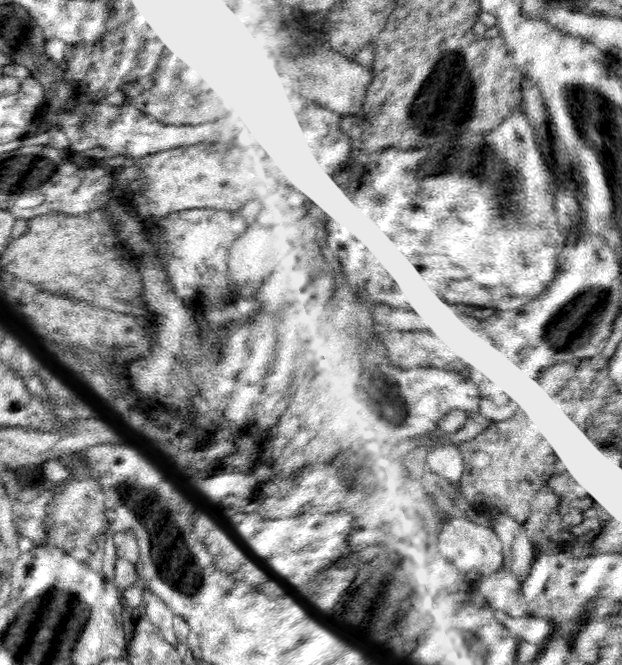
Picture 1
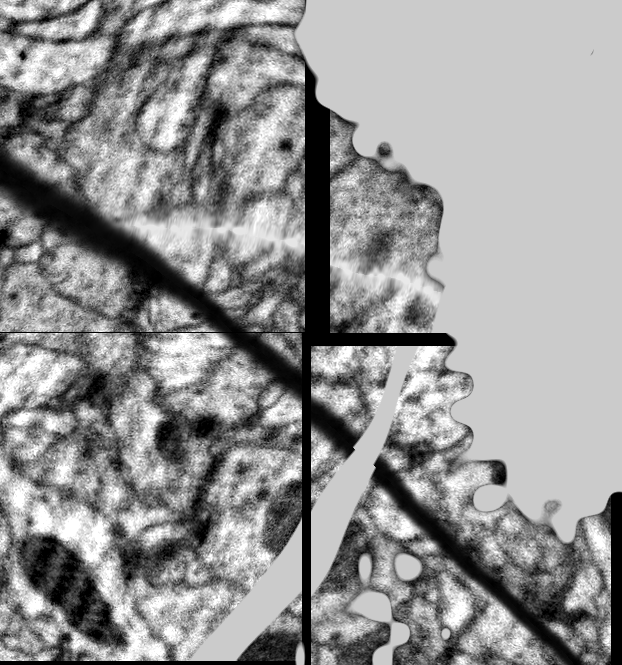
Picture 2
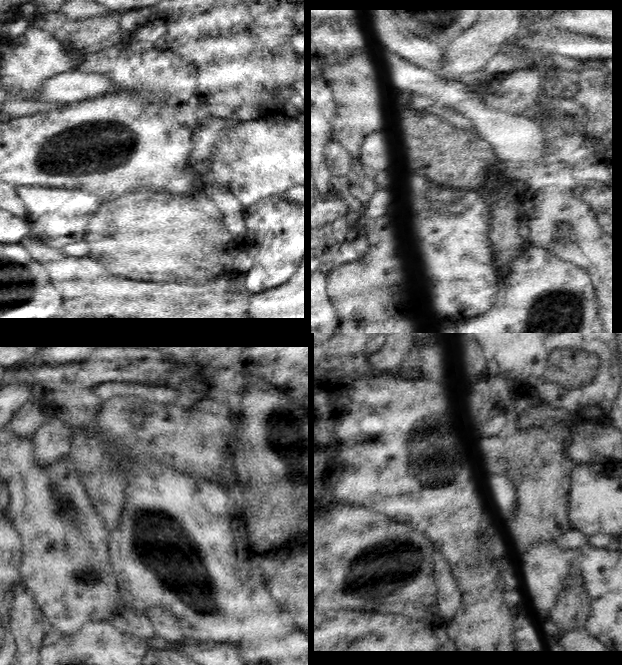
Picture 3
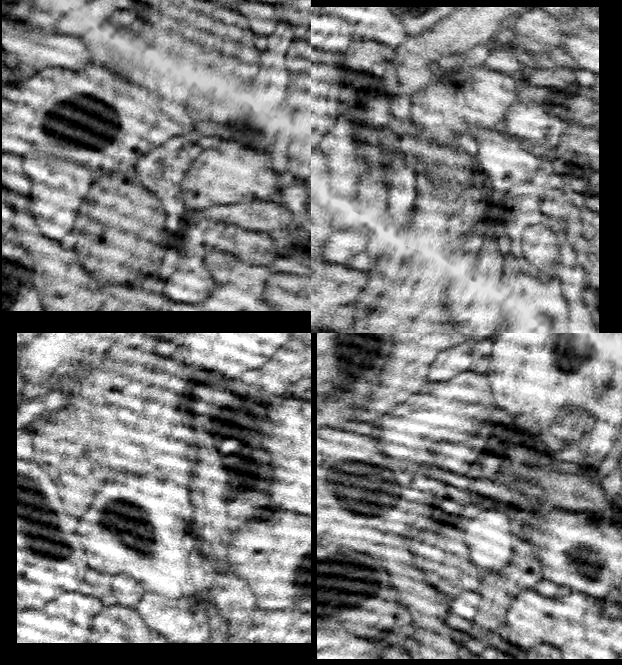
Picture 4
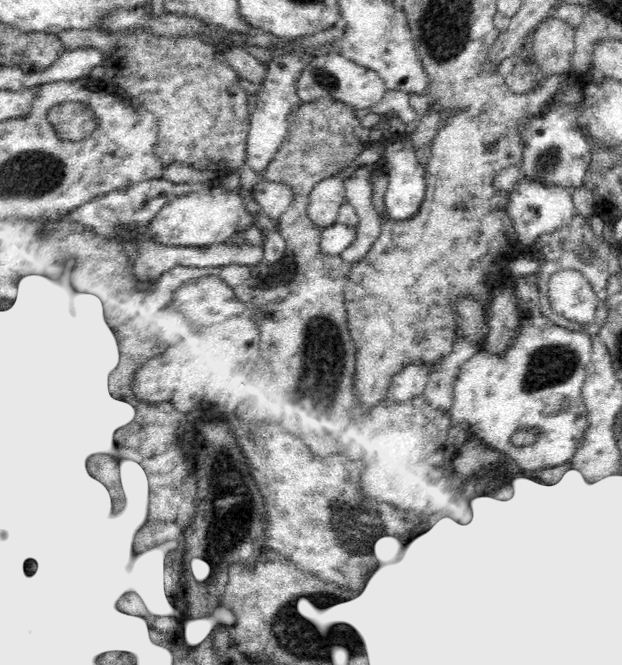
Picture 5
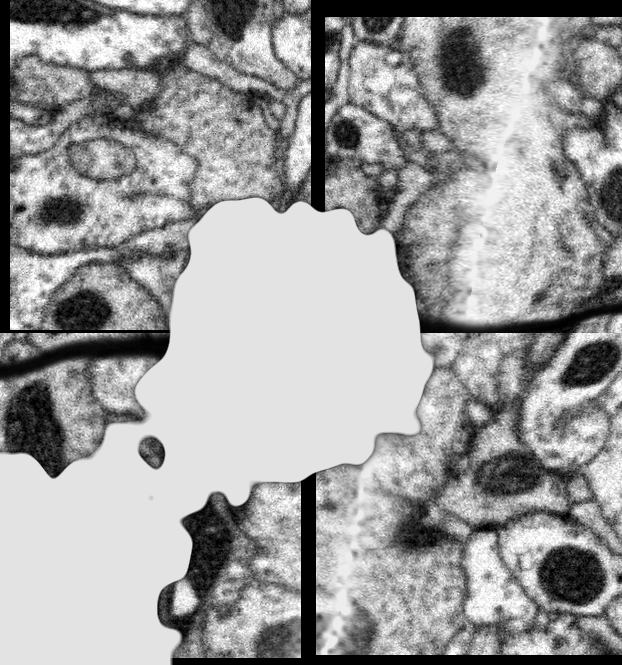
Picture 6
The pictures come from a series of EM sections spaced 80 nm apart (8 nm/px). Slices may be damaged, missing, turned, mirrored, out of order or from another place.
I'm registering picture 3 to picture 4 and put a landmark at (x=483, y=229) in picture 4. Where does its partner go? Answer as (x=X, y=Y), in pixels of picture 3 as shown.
(x=495, y=215)

